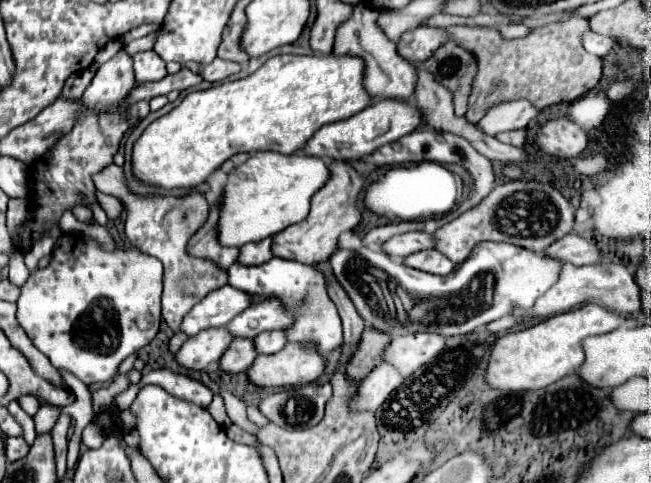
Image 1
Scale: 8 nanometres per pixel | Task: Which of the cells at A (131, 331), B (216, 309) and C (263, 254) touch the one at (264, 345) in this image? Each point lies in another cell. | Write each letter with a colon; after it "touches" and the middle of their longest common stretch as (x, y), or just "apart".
A: apart
B: apart
C: apart

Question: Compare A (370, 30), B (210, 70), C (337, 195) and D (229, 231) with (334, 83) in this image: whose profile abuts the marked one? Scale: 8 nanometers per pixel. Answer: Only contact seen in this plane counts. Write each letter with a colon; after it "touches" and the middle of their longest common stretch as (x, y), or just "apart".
A: touches (361, 73)
B: touches (225, 80)
C: apart
D: touches (276, 151)

